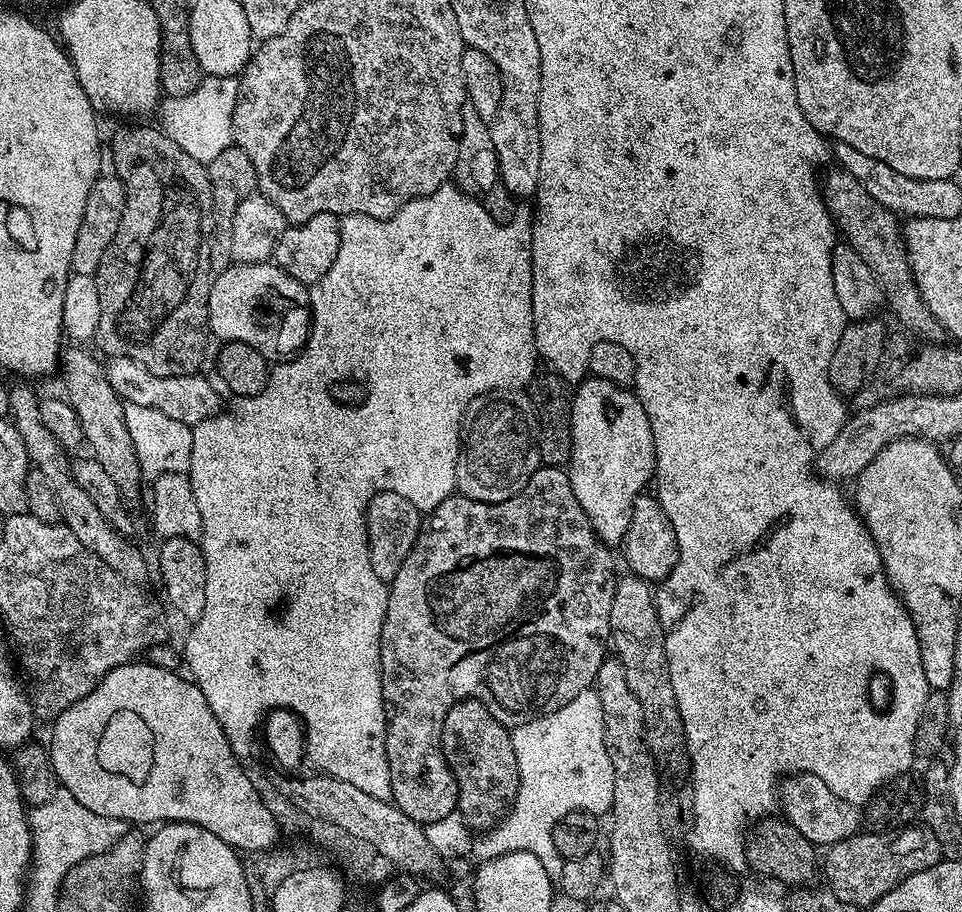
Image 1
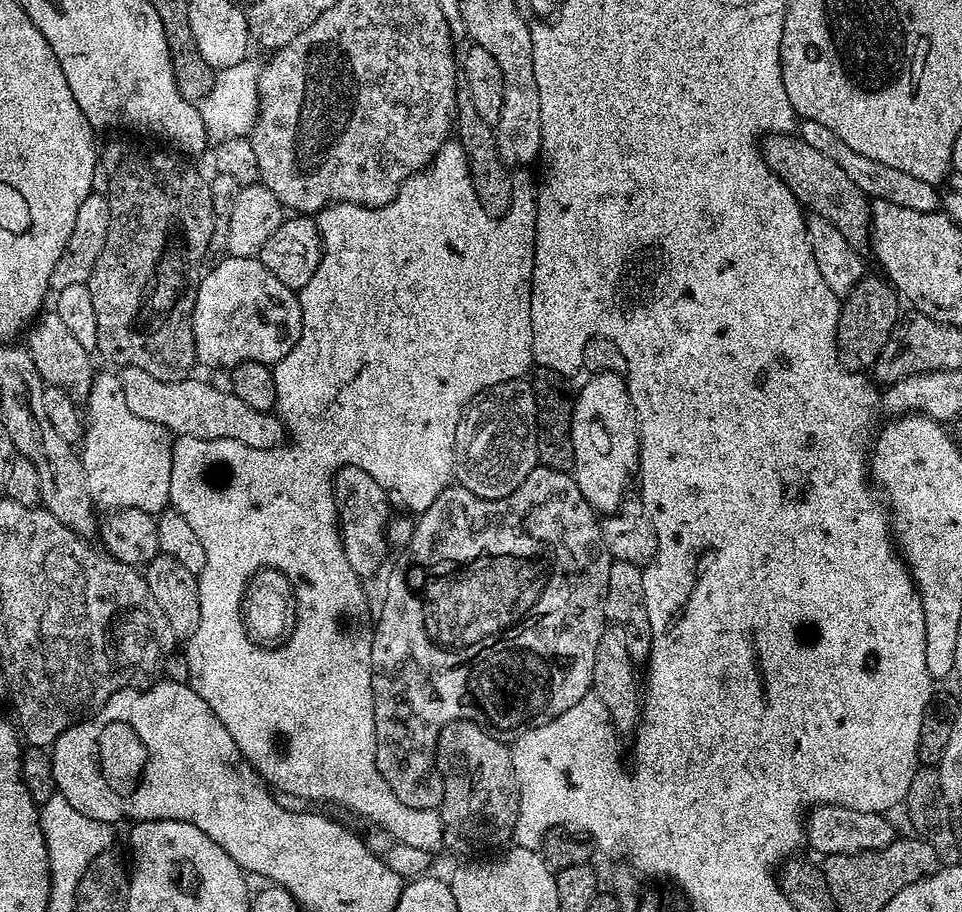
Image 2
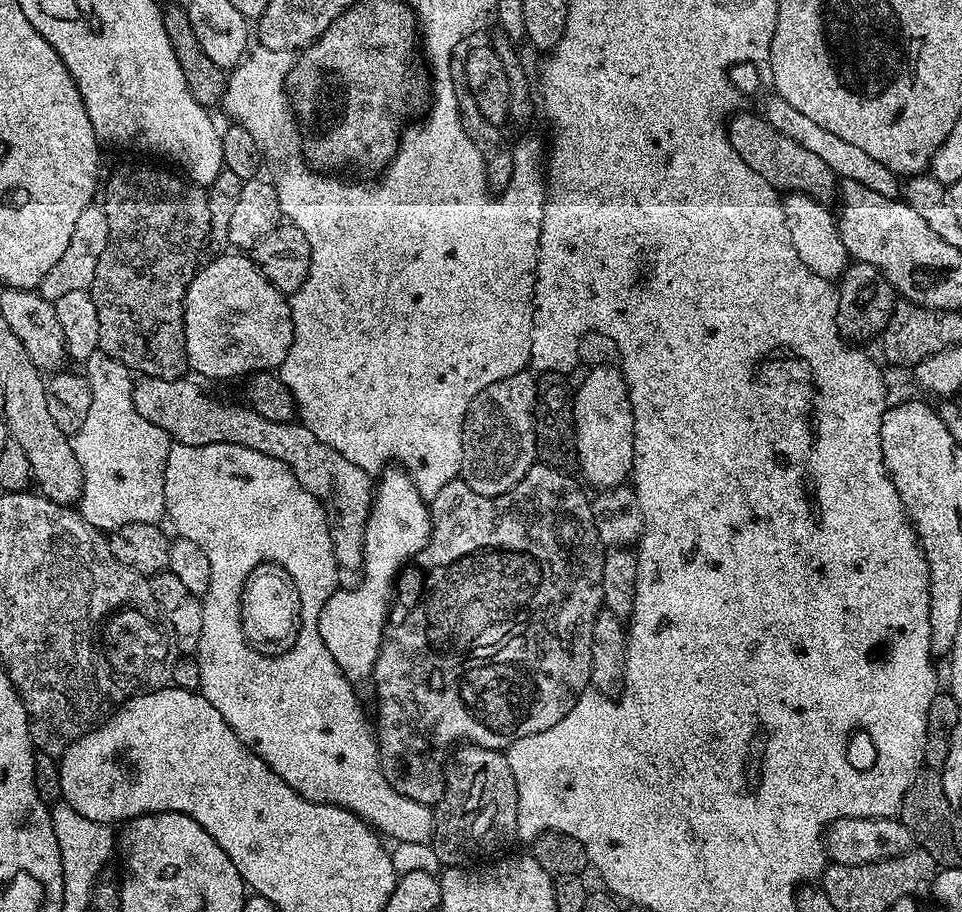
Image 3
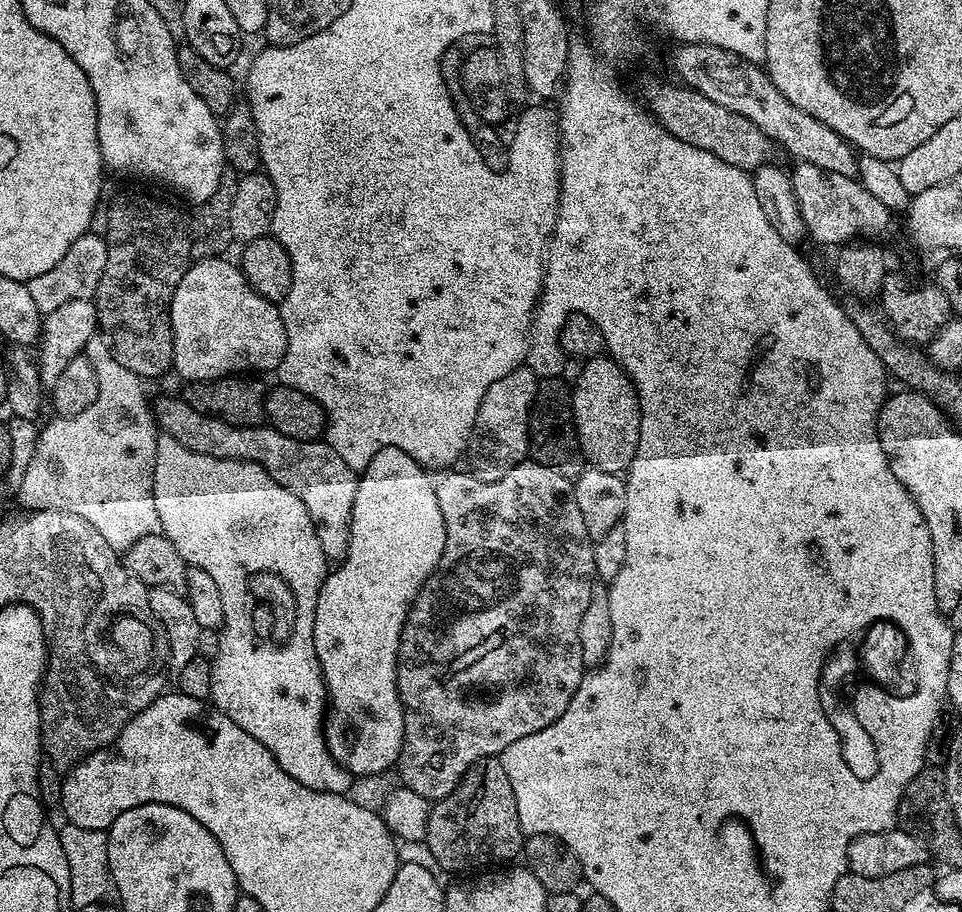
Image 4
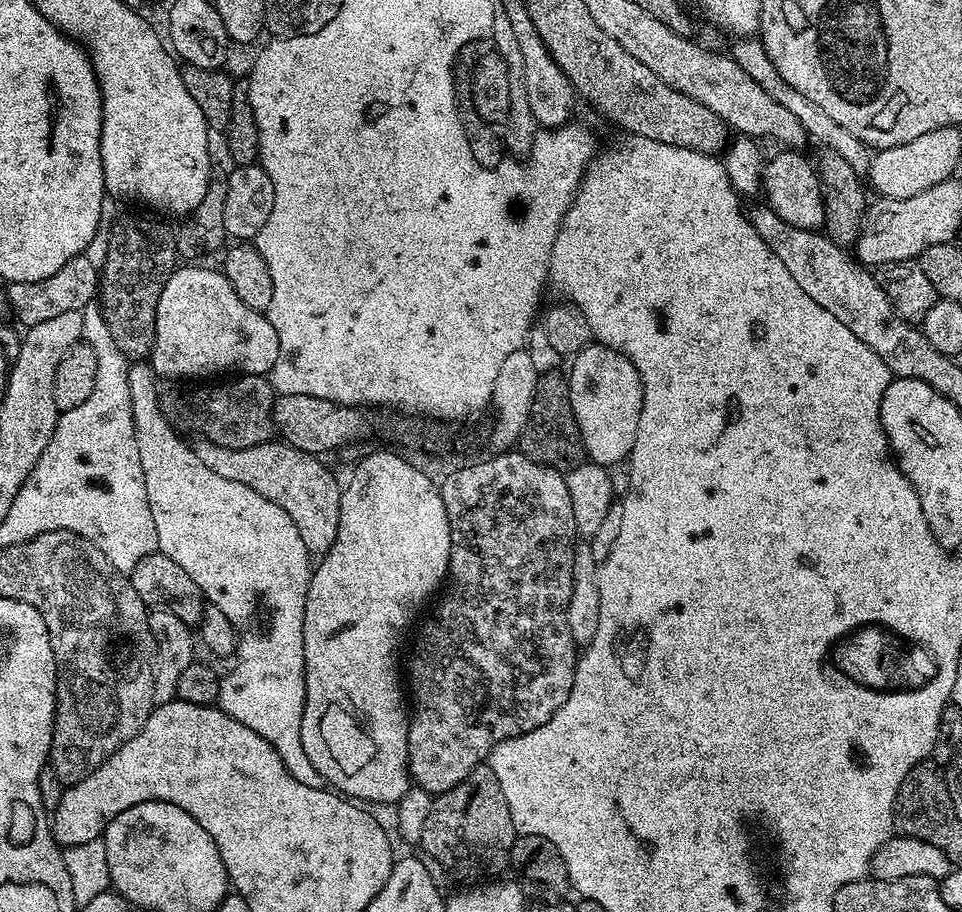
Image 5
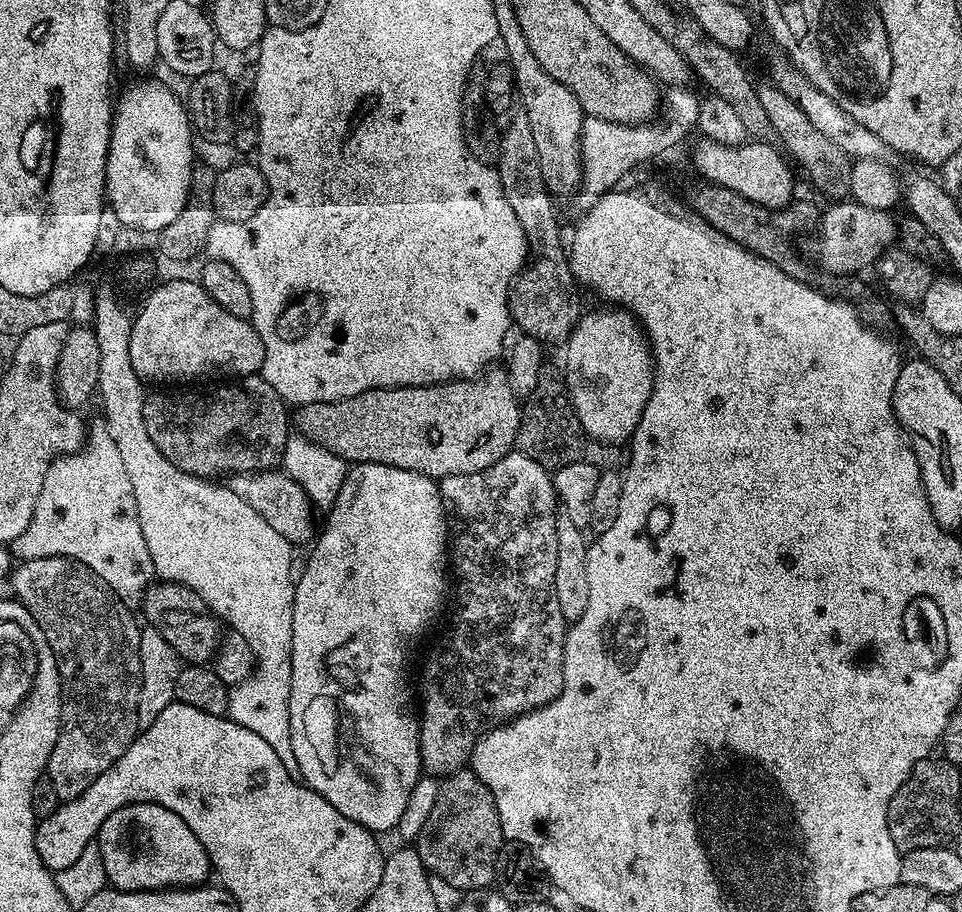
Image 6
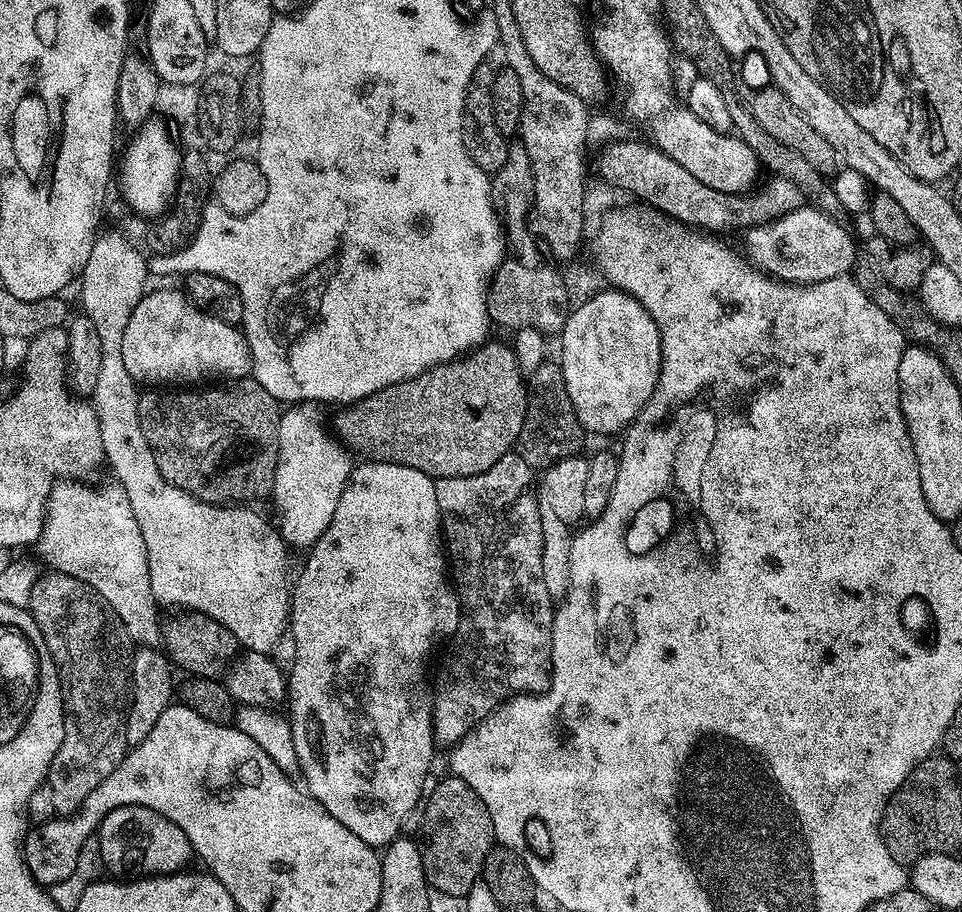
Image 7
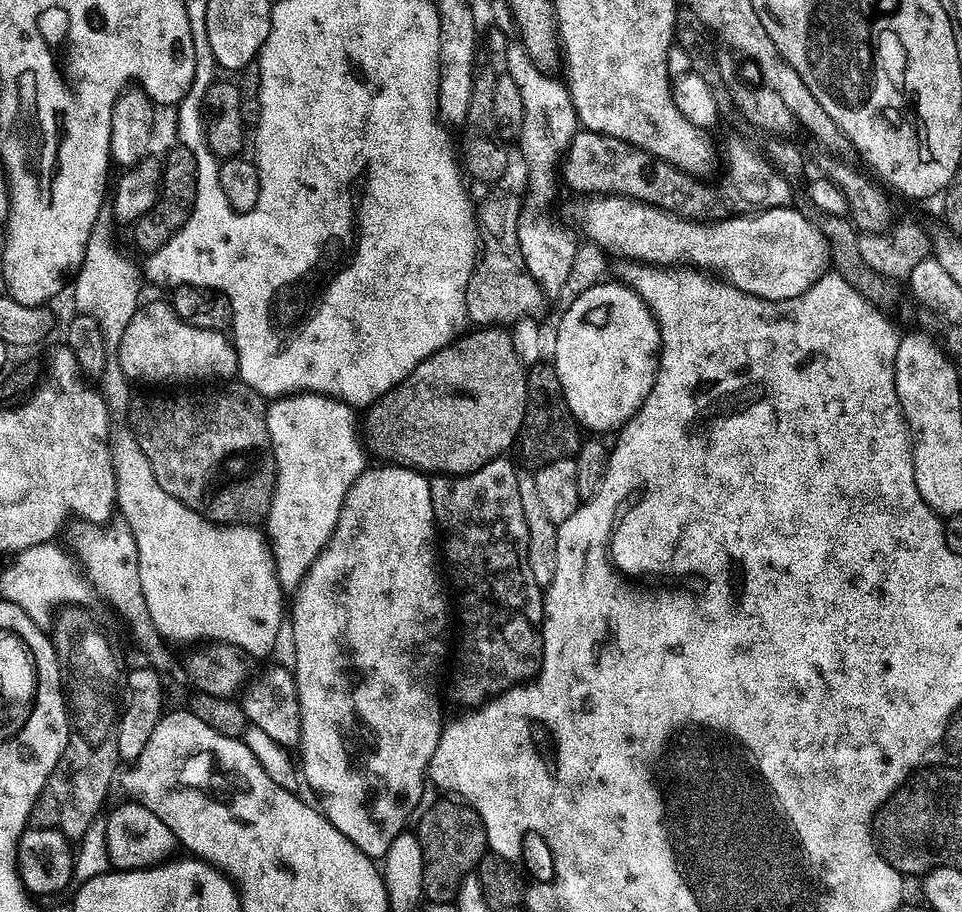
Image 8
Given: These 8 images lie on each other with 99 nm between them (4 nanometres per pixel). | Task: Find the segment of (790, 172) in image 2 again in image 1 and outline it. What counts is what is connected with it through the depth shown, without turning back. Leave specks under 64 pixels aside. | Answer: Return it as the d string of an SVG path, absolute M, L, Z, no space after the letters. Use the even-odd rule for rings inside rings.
M835 170L822 180L822 195L824 203L828 205L828 211L832 213L833 221L838 225L846 244L862 256L866 265L870 266L883 288L883 299L892 307L892 312L912 332L917 332L919 339L924 342L936 342L945 335L943 325L936 320L928 303L924 300L920 288L916 285L916 277L912 275L912 262L906 247L906 241L902 235L902 220L897 213L890 211L882 202L870 198L866 190L860 188L860 183L848 172Z

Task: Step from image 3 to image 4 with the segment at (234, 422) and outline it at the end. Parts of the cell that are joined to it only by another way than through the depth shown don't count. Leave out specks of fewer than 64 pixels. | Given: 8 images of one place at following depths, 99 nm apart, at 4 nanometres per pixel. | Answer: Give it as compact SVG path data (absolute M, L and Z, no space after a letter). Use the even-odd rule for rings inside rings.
M172 396L162 397L157 404L155 401L154 420L167 435L190 450L205 452L207 456L221 456L223 460L252 460L262 465L276 484L297 496L302 506L306 506L310 518L316 521L316 537L329 561L343 560L348 552L350 518L358 476L327 443L286 438L286 434L271 426L236 428L213 416L203 416L186 400L175 400Z

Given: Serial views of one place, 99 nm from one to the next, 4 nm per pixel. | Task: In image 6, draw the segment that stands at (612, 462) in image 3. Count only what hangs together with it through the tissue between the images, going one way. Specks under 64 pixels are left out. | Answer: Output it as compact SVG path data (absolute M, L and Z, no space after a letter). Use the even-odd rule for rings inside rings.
M612 310L616 312L588 312L585 311L581 315L580 320L576 323L576 328L572 332L572 337L566 341L564 352L564 368L562 367L562 375L564 383L568 385L568 397L572 400L574 410L578 414L578 422L584 428L584 435L589 441L597 440L600 444L624 444L627 445L631 441L634 430L638 426L638 422L642 418L642 410L646 406L646 402L652 393L652 377L654 375L654 361L650 351L650 345L646 339L645 333L642 331L639 323L631 315L627 313Z

